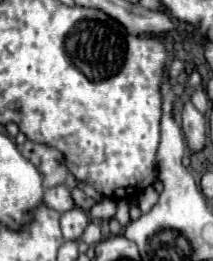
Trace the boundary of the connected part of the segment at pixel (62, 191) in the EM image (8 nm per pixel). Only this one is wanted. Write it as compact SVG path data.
M66 184L48 188L44 192L44 204L56 212L66 212L66 210L72 210L76 206L72 200L72 194L70 194L70 188Z

